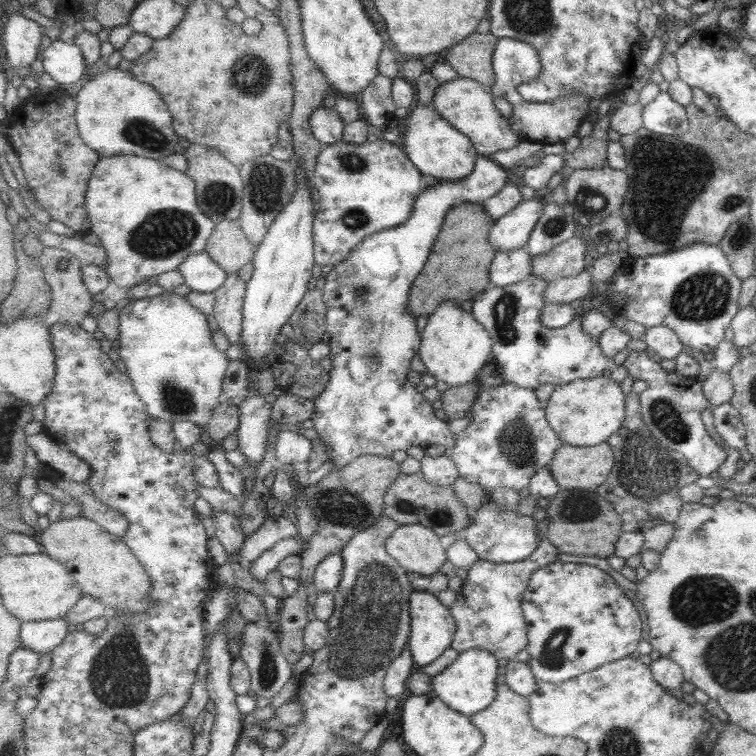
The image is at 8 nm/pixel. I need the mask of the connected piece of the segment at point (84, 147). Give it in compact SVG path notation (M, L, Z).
M64 90L28 98L9 120L9 144L18 151L20 168L34 197L53 221L63 223L75 232L90 232L91 220L86 208L90 178L101 154L81 137L76 118L78 99Z

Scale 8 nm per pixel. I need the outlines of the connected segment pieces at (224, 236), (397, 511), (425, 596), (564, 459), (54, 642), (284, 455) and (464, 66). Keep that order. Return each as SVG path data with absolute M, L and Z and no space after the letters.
M223 220L215 228L205 251L228 273L254 263L258 246L243 231L239 220Z
M421 471L415 474L402 473L387 491L384 501L385 515L393 517L401 525L422 524L431 527L439 536L461 533L470 525L472 512L457 497L453 487L431 484Z
M414 590L411 593L411 616L412 631L409 642L409 652L413 656L415 664L419 666L427 666L433 660L437 660L447 648L451 648L458 623L455 620L451 609L445 604L441 604L441 600L437 598L437 594L429 591Z
M608 442L586 447L566 443L549 465L561 489L583 491L596 491L610 478L613 468L615 454Z
M65 619L48 621L24 621L22 626L22 644L25 649L37 653L51 652L66 640L72 625Z
M295 431L278 433L274 448L281 466L289 463L302 466L313 456L313 442Z
M475 32L451 47L443 54L443 58L458 75L492 87L496 80L494 54L498 40L499 38L491 32L486 34Z

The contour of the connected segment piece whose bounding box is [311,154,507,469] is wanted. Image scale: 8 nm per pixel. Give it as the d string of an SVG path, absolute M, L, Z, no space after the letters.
M481 154L477 157L477 162L475 163L475 169L471 174L467 175L465 179L461 179L457 182L451 181L439 181L437 185L431 185L429 187L424 186L422 192L416 198L414 203L414 212L409 218L409 221L403 225L399 225L395 228L389 230L383 230L377 234L373 234L371 237L365 238L357 248L353 249L348 258L345 258L342 262L335 265L332 271L325 277L326 281L324 284L325 301L327 301L327 331L330 335L330 360L332 361L331 382L327 384L325 393L315 399L317 403L316 413L313 414L311 420L314 423L313 428L317 431L318 437L323 440L323 443L327 447L329 452L329 460L333 462L334 468L341 469L357 459L361 455L374 454L377 456L392 457L397 450L409 450L411 446L419 446L422 448L431 446L431 444L442 445L446 452L445 454L450 454L455 443L457 441L457 435L451 432L449 428L448 420L441 420L437 418L435 414L435 408L431 401L427 400L417 388L415 388L414 383L409 381L408 374L412 371L411 362L413 358L419 355L422 346L422 333L419 332L419 326L417 326L417 315L411 313L409 309L409 300L415 280L422 274L425 269L427 262L430 260L430 255L433 247L436 246L436 242L439 236L442 234L443 226L446 224L447 213L449 213L453 208L462 203L481 203L494 198L495 195L499 194L503 190L503 184L507 184L507 172L503 172L501 165L493 160L489 160L489 156L482 156Z

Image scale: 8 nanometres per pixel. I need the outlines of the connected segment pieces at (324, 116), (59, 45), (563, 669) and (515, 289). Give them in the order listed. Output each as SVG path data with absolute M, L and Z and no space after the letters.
M335 107L317 108L311 116L310 123L313 136L321 142L322 146L343 141L343 132L347 124L341 119Z
M57 39L43 51L43 67L58 83L73 85L86 74L87 61L77 43Z
M553 562L538 568L523 598L523 614L529 626L526 652L538 680L554 684L636 655L641 644L643 620L633 595L605 570L573 562Z
M532 275L528 280L503 287L492 286L483 291L473 302L472 313L477 321L482 322L493 340L492 363L502 368L504 382L517 384L519 388L541 388L545 384L566 385L579 379L604 376L610 366L609 357L603 352L600 340L592 338L584 328L583 310L567 327L551 329L542 321L542 312L546 308L545 290L550 282Z

